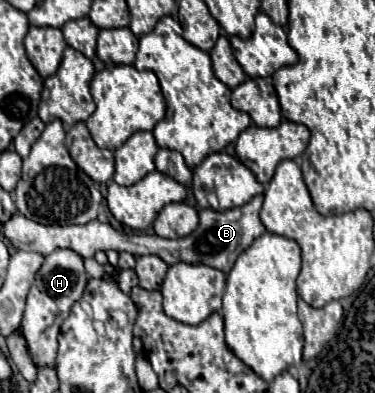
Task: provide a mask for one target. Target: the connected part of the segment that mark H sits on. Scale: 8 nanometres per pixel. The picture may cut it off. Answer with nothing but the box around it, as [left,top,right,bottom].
[21,250,87,366]

